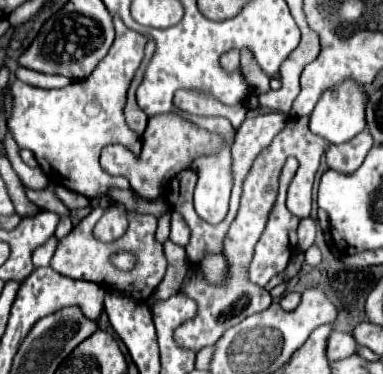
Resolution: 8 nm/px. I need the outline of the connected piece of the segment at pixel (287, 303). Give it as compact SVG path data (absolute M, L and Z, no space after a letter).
M288 291L286 295L280 297L280 307L284 311L294 311L294 307L298 307L300 303L300 293L298 291Z

